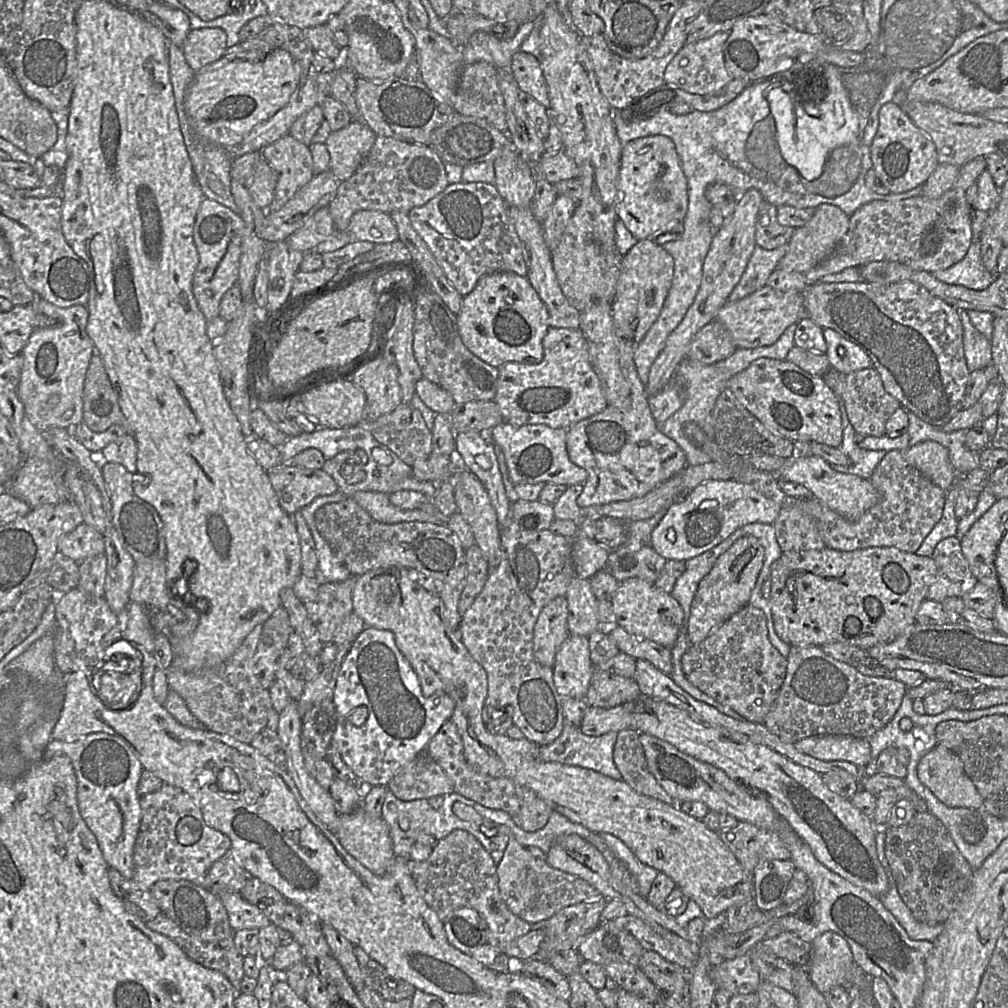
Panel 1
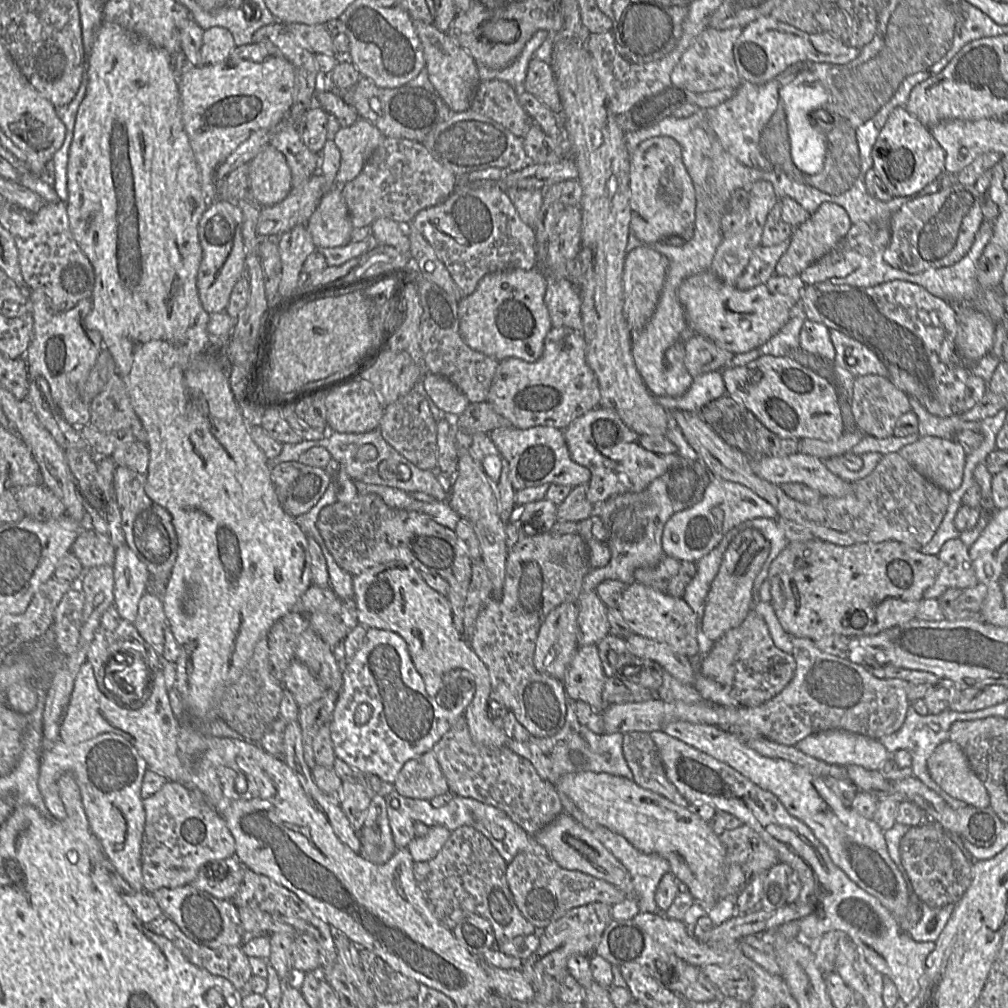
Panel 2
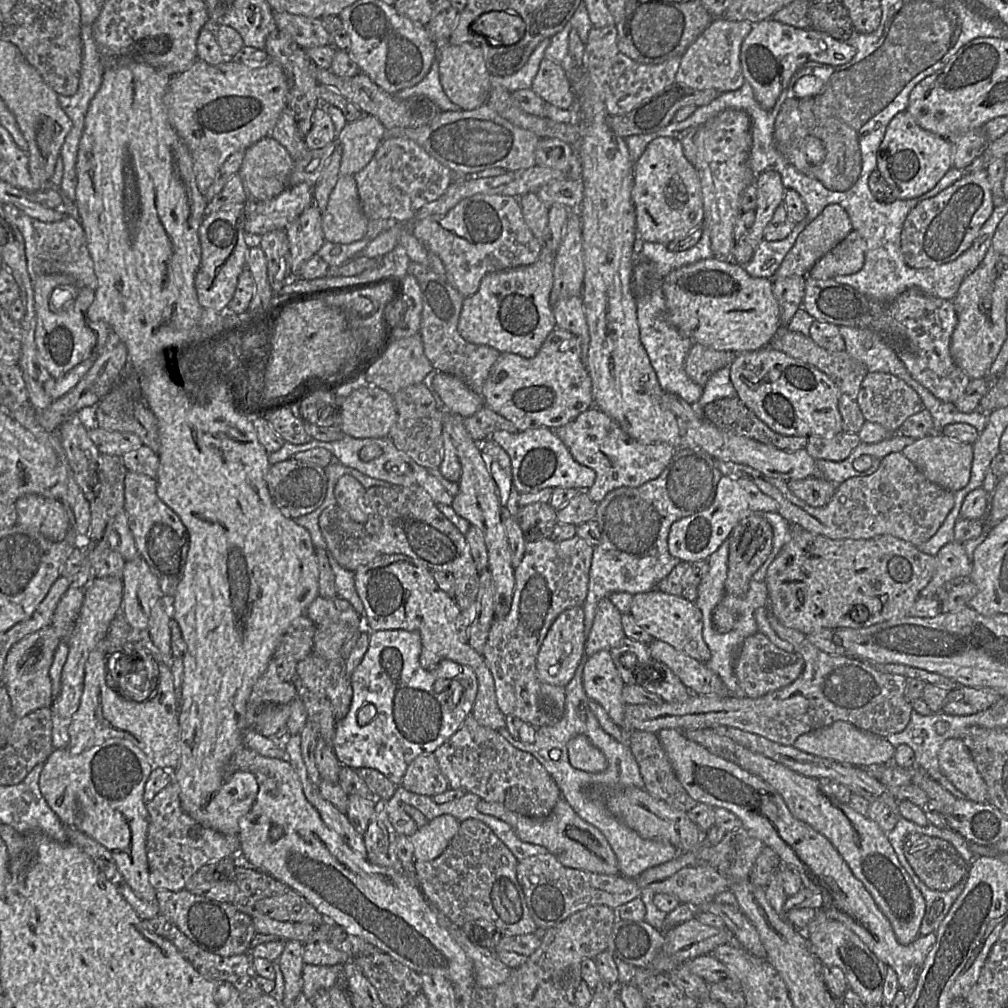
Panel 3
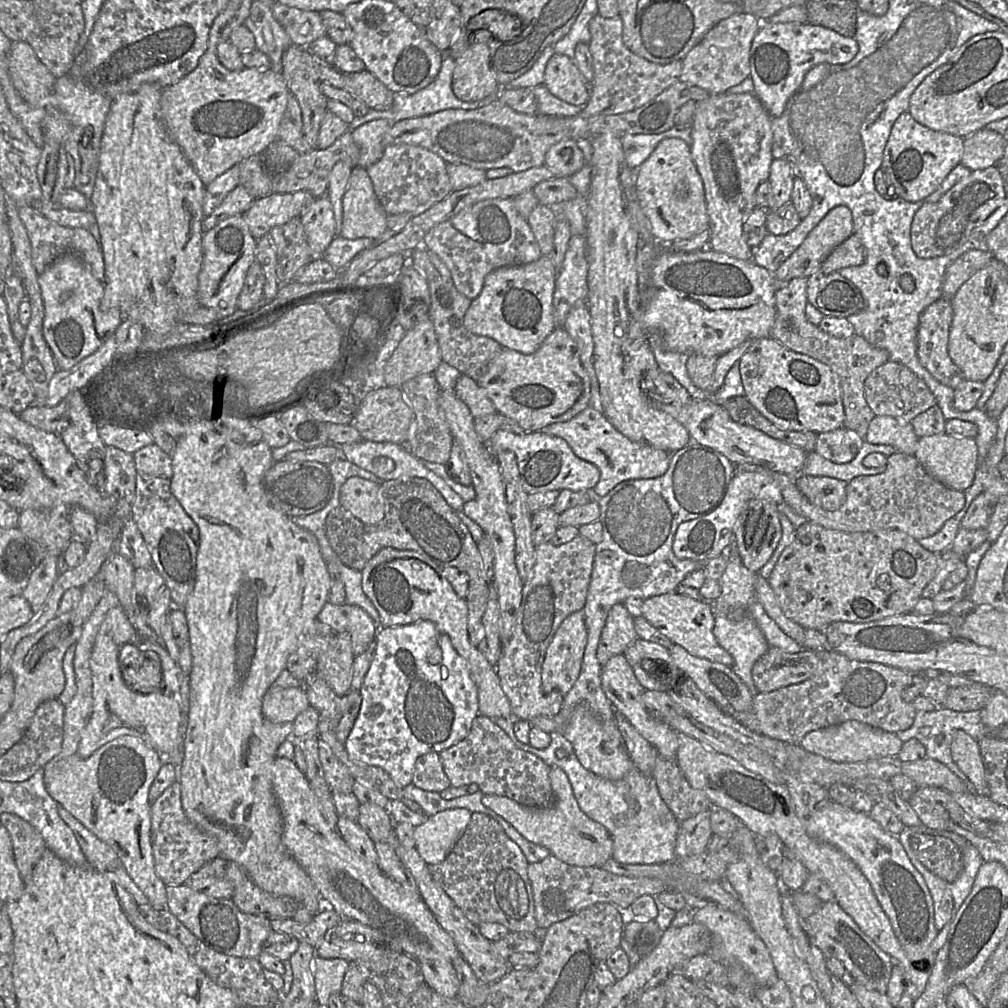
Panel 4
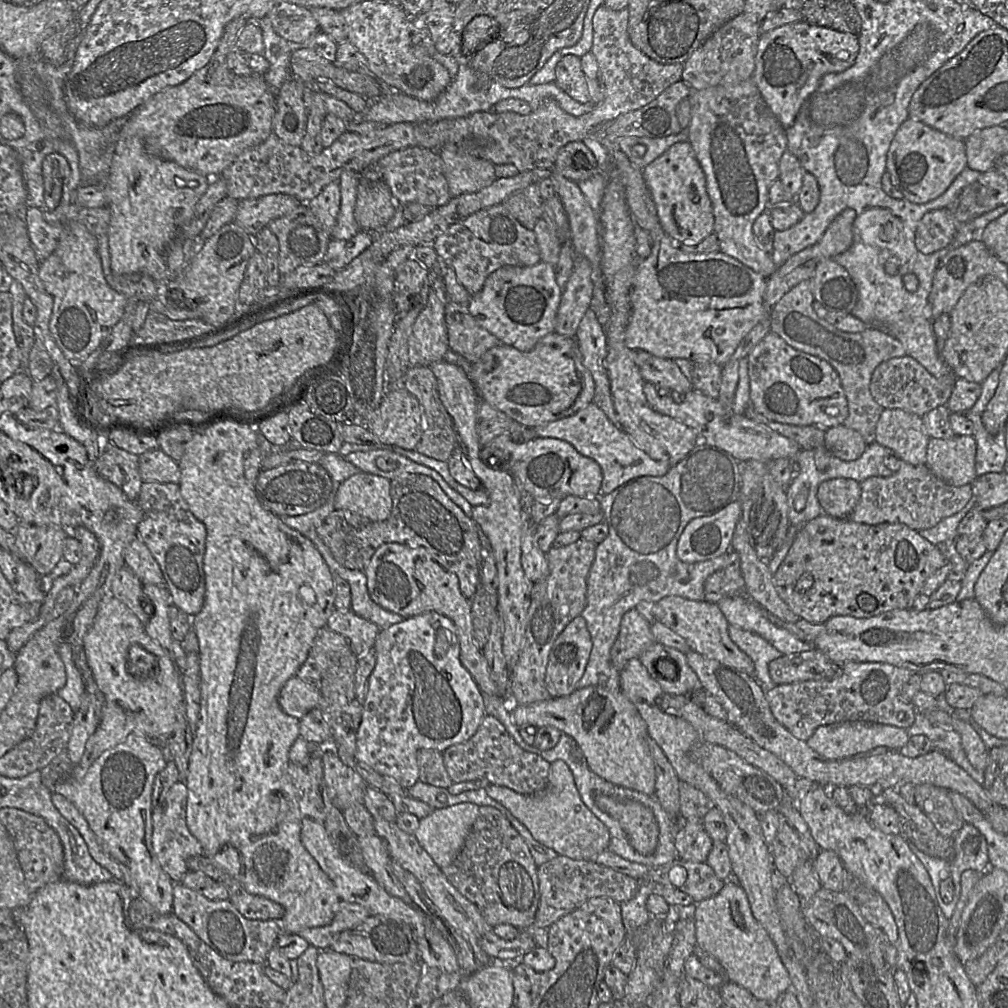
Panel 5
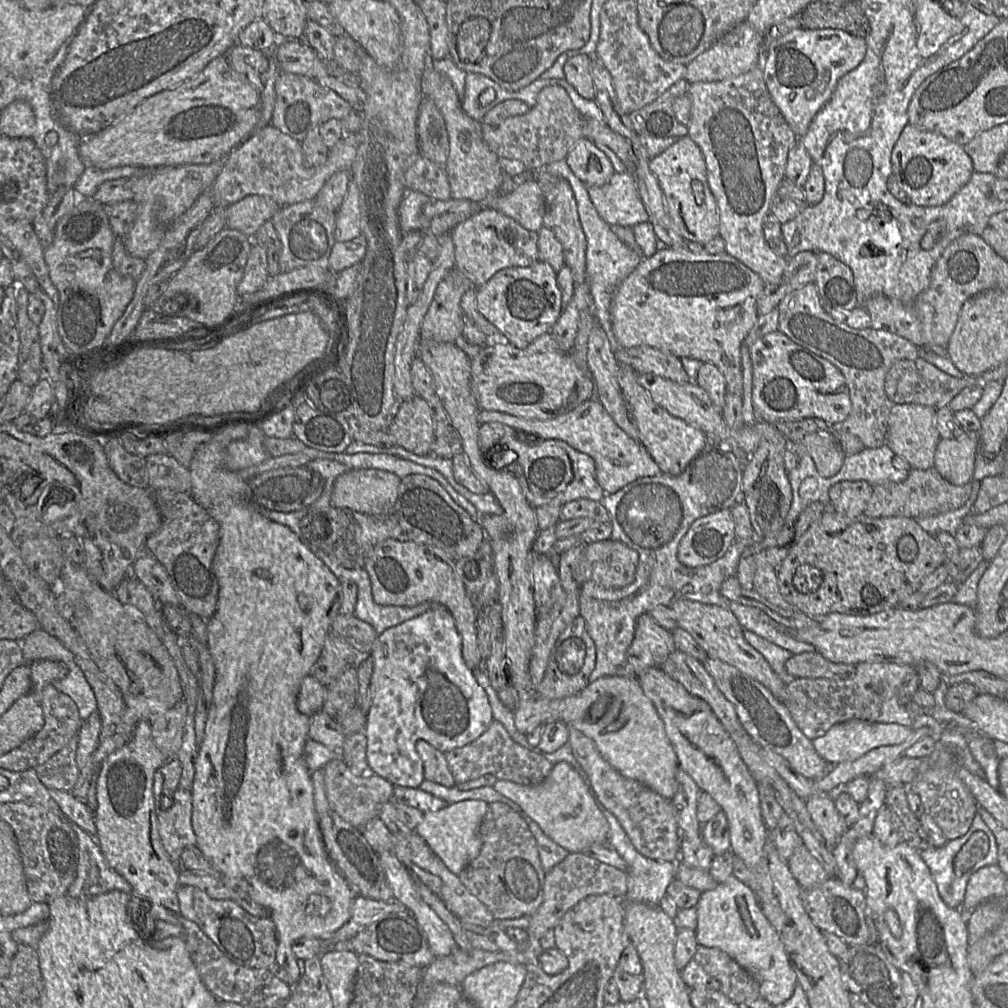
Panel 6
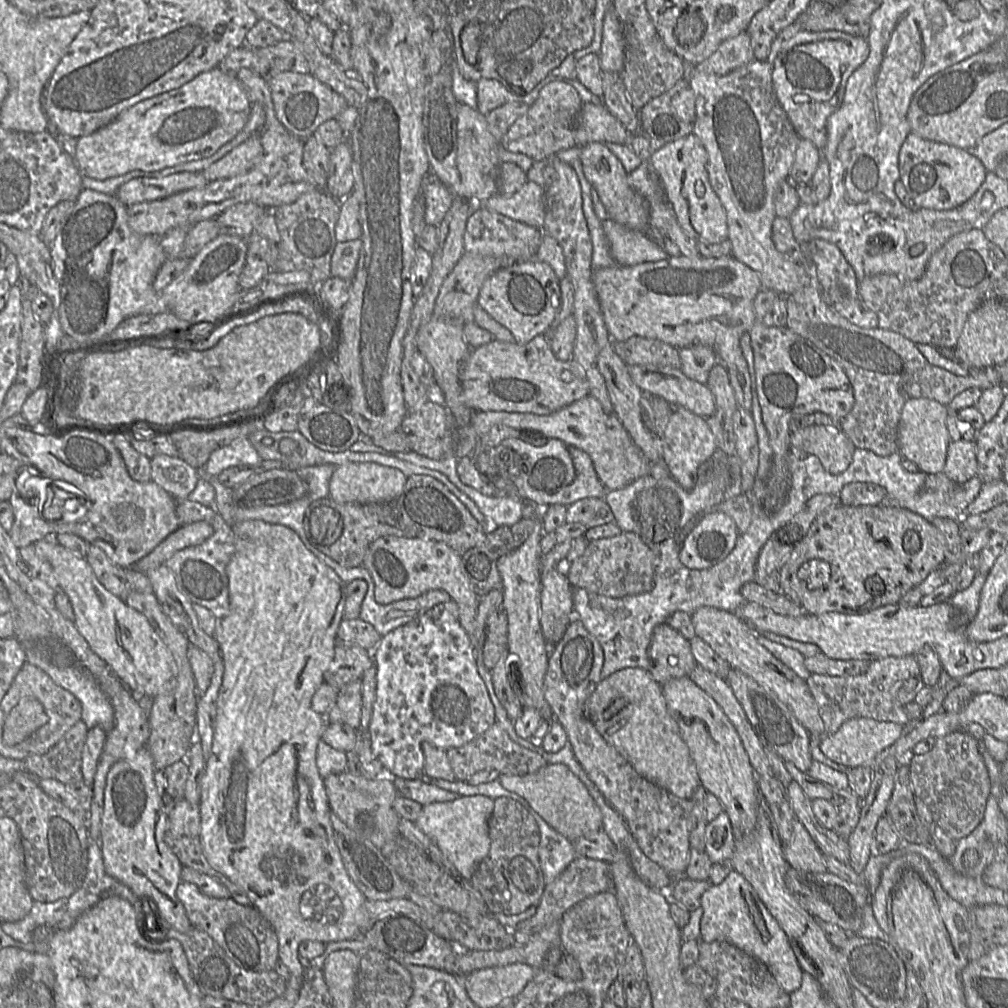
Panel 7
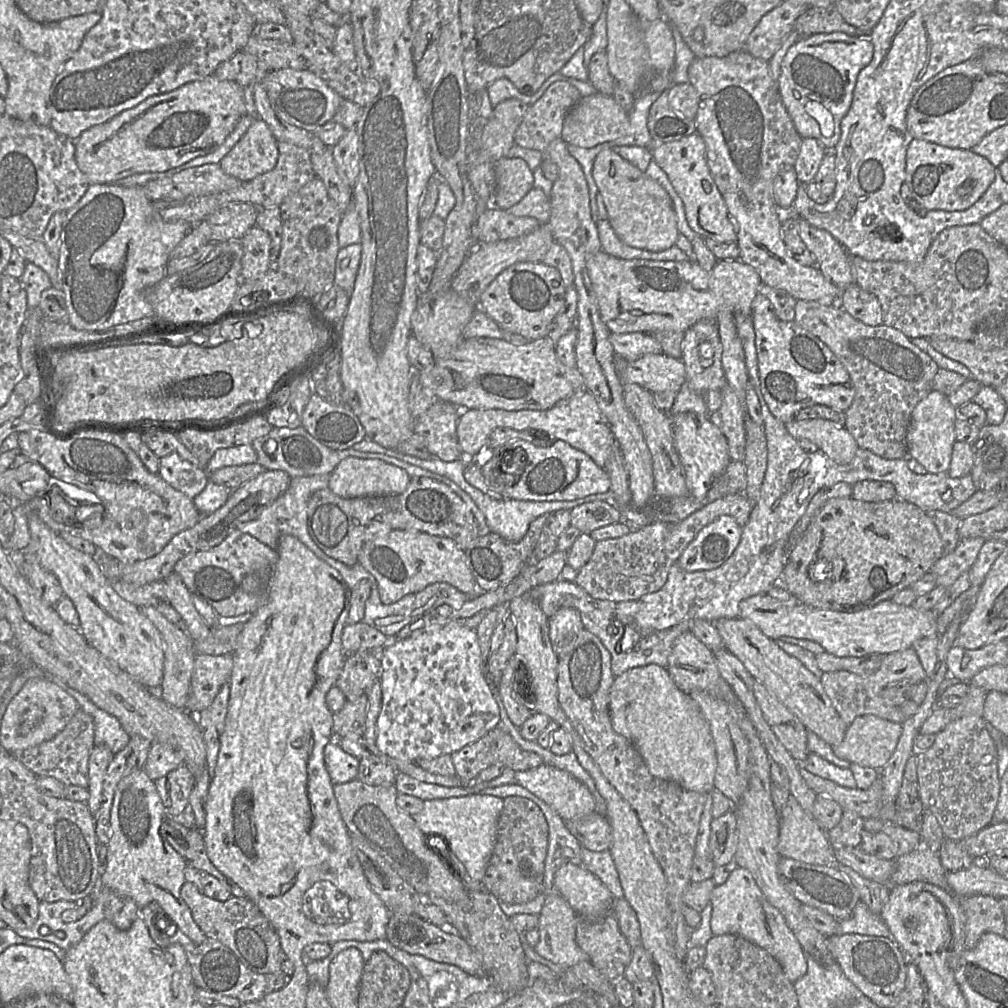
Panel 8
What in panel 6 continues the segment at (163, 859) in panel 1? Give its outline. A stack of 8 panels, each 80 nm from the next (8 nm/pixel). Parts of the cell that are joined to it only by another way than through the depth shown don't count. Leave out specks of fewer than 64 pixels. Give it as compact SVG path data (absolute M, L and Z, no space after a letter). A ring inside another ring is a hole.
M179 787L168 809L157 809L157 825L162 845L170 860L180 869L180 855L184 848L196 846L197 839L191 825L191 791Z

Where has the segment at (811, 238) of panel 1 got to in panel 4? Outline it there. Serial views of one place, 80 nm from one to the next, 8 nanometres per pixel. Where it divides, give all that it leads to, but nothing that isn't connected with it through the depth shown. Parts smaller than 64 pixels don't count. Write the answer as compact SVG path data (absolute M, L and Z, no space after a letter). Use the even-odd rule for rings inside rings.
M844 205L832 208L821 221L809 232L801 245L773 273L776 288L787 284L794 278L808 278L820 268L829 254L853 234L851 210Z

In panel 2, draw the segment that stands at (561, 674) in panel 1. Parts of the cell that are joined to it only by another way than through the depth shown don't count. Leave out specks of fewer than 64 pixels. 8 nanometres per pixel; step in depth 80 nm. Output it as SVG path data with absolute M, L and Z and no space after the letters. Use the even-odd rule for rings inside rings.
M579 646L571 661L566 676L562 681L566 691L567 699L585 701L594 709L602 712L605 707L610 705L605 704L602 698L602 691L606 678L607 675L604 672L597 646Z

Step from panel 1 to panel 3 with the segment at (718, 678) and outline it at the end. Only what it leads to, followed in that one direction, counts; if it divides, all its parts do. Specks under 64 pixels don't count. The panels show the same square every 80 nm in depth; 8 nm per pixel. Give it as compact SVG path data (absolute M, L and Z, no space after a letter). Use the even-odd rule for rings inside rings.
M762 632L747 637L734 661L734 673L739 685L739 696L758 698L794 682L805 666L803 657L774 645Z

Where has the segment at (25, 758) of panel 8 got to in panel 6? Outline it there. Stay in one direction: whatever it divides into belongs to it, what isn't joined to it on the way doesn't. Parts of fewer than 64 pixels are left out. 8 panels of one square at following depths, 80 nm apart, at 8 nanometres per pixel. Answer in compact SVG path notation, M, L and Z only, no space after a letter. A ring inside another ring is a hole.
M75 736L45 763L34 768L47 789L71 791L79 776L75 759L77 746L78 738Z

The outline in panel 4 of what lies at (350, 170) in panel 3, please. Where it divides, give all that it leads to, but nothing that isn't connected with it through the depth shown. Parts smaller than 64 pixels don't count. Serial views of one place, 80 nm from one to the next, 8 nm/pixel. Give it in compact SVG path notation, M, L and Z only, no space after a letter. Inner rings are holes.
M376 119L351 130L352 138L360 148L359 167L366 169L382 157L382 139L392 124L385 119Z

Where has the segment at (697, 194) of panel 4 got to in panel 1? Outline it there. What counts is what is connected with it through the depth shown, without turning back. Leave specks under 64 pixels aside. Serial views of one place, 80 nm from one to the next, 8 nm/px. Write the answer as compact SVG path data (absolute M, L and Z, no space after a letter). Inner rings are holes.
M650 135L623 144L618 191L617 218L637 240L653 239L665 227L682 224L688 209L688 187L674 142L667 136Z

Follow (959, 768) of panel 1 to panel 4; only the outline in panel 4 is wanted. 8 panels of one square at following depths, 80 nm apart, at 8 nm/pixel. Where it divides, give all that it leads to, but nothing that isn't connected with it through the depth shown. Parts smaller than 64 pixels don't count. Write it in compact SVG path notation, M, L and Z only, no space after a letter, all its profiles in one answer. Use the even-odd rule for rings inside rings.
M963 730L952 735L951 756L958 769L965 775L973 793L987 795L987 782L979 741Z

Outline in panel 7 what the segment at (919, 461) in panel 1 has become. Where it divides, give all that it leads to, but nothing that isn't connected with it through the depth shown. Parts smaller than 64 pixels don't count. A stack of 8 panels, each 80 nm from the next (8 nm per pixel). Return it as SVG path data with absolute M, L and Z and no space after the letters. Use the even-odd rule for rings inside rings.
M951 441L943 473L956 484L963 484L977 475L975 441Z

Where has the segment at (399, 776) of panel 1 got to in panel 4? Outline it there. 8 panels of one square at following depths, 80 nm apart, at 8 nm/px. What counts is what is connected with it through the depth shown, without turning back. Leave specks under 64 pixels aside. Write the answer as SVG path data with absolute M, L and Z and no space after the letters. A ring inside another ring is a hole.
M430 752L417 758L411 784L430 792L441 792L451 786L439 753Z

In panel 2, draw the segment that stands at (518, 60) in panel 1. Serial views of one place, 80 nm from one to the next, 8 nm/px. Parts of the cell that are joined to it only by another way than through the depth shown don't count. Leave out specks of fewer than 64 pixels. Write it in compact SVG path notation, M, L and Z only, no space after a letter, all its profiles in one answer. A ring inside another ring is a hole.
M532 58L528 64L523 89L534 95L553 113L562 112L555 77L549 63Z

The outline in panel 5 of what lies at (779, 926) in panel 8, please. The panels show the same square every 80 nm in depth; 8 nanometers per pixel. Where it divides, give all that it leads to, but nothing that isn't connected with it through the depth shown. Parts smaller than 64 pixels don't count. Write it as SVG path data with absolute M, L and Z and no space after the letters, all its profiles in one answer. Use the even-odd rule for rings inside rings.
M730 879L714 897L696 904L694 916L696 945L716 958L726 973L727 980L747 989L757 999L779 1002L780 998L791 987L789 974L781 961L776 946L766 930L754 918L744 889Z

